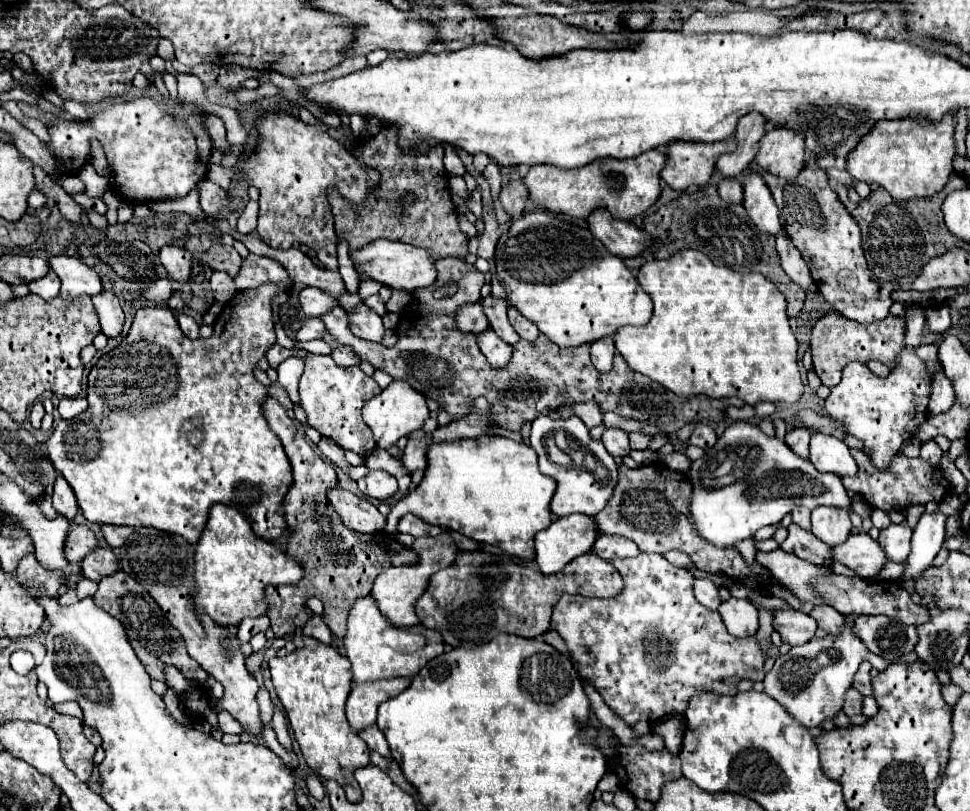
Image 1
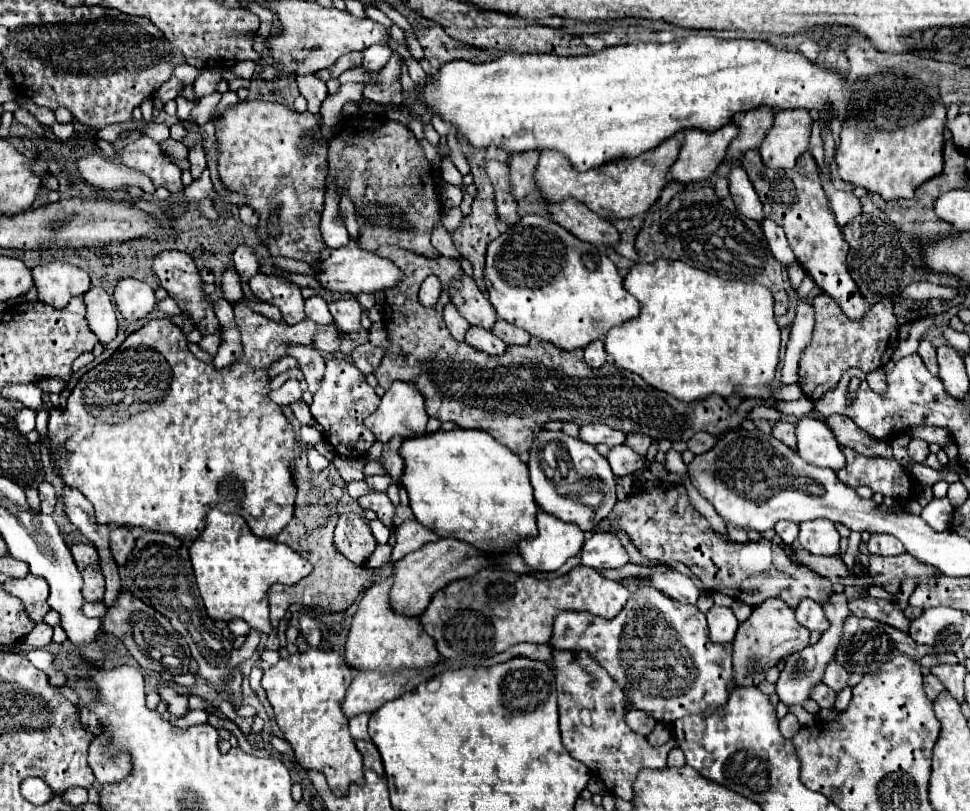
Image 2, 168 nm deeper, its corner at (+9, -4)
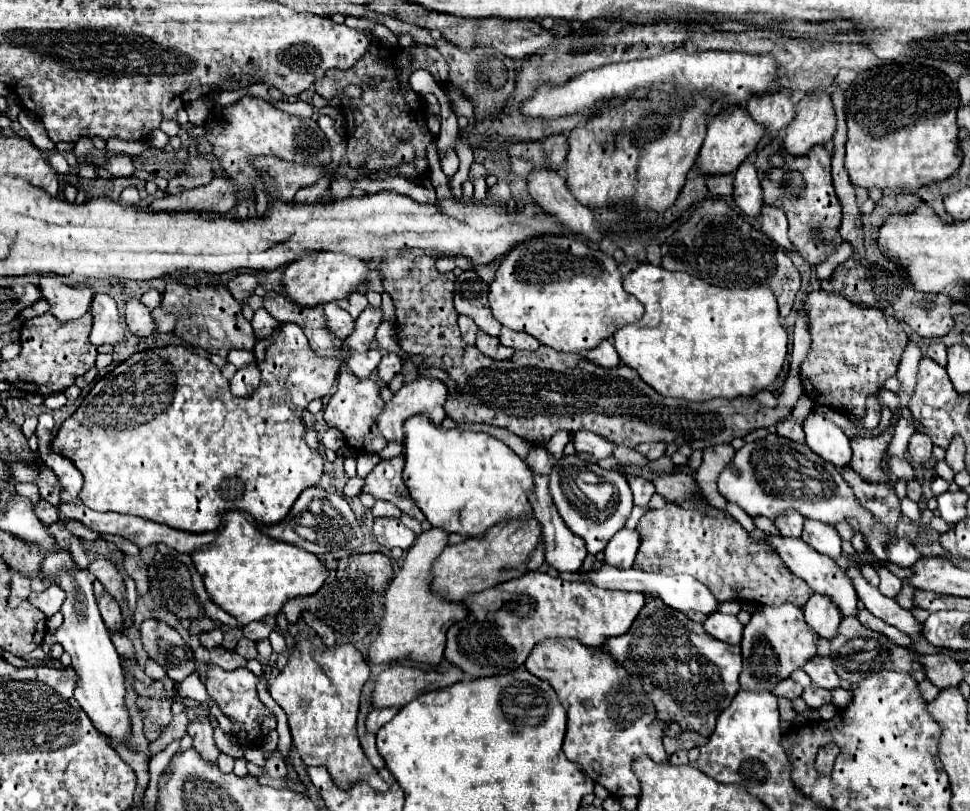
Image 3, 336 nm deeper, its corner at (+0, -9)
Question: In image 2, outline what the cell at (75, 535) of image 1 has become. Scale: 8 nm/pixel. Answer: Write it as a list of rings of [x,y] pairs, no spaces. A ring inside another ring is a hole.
[[[76,544],[70,550],[72,550],[72,556],[80,570],[84,570],[86,566],[94,566],[98,562],[98,552],[92,544]]]

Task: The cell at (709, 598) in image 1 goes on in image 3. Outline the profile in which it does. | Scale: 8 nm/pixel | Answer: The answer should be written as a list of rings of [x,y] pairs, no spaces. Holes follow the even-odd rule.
[[[603,565],[597,573],[589,575],[591,583],[595,583],[597,587],[603,589],[621,589],[621,591],[639,591],[643,595],[657,595],[663,599],[663,603],[667,603],[669,607],[677,609],[677,611],[701,611],[701,613],[713,613],[717,609],[717,601],[713,599],[711,591],[699,583],[695,577],[691,575],[661,575],[661,573],[647,573],[641,569],[617,569],[617,567],[609,567]]]

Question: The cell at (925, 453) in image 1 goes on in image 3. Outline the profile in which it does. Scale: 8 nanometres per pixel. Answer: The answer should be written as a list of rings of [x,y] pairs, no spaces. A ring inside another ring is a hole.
[[[915,433],[909,441],[909,455],[915,463],[925,465],[931,459],[931,449],[933,449],[933,443],[925,433]]]

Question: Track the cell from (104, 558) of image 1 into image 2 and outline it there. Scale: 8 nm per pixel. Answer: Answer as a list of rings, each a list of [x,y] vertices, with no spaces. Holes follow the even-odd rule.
[[[88,566],[84,572],[84,588],[82,594],[88,602],[102,602],[104,598],[104,576],[100,566]]]

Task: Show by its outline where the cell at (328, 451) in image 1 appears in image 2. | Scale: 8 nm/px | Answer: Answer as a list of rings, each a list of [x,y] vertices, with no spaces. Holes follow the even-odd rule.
[[[360,480],[360,482],[350,482],[350,484],[346,486],[346,492],[348,492],[354,500],[358,500],[358,498],[362,498],[362,496],[370,494],[370,492],[372,492],[372,488],[370,488],[364,480]]]

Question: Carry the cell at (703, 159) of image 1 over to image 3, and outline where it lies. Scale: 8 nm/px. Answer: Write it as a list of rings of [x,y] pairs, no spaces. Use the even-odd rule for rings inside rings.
[[[737,107],[733,115],[715,115],[707,125],[707,137],[695,161],[695,169],[699,169],[703,175],[727,175],[735,171],[745,161],[745,157],[755,151],[763,133],[765,131],[761,131],[761,127],[757,127],[753,119],[749,119],[749,113],[743,107]]]

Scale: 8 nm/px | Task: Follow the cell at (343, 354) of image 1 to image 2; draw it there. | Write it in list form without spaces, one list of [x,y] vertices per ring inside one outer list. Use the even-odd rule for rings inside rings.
[[[362,344],[352,352],[352,362],[354,366],[362,372],[362,374],[372,374],[376,370],[376,366],[382,362],[382,348],[374,346],[374,344]]]

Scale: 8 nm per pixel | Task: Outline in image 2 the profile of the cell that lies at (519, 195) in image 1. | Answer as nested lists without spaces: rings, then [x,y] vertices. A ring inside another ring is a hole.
[[[532,150],[526,154],[512,154],[510,158],[510,182],[512,194],[516,200],[522,200],[528,192],[536,190],[536,162],[540,158],[540,150]]]

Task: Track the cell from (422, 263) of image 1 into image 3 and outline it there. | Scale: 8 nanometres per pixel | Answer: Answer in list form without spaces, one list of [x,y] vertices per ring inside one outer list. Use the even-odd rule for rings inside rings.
[[[313,251],[287,265],[283,275],[283,287],[285,287],[285,295],[295,303],[319,305],[319,303],[329,303],[349,297],[355,289],[359,289],[359,285],[367,281],[367,275],[369,275],[369,265],[363,259],[355,259],[347,255],[339,257],[339,253],[331,253],[331,251]]]

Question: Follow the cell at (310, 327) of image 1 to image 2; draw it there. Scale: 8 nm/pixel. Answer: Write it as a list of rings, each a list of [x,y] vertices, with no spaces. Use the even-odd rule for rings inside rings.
[[[322,326],[322,332],[316,334],[316,348],[322,352],[340,352],[340,338],[336,336],[334,326]]]

